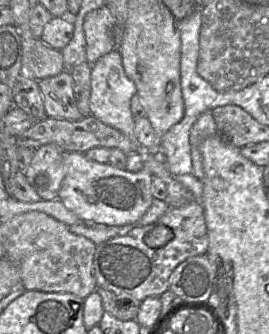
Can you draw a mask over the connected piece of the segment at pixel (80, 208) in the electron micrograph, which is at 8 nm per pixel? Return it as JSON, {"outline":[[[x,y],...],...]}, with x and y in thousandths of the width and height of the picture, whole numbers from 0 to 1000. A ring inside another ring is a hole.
{"outline":[[[238,455],[234,533],[216,596],[316,671],[461,677],[509,665],[569,602],[561,518],[532,503],[513,515],[435,506],[405,488],[364,488],[320,473],[312,458]]]}

